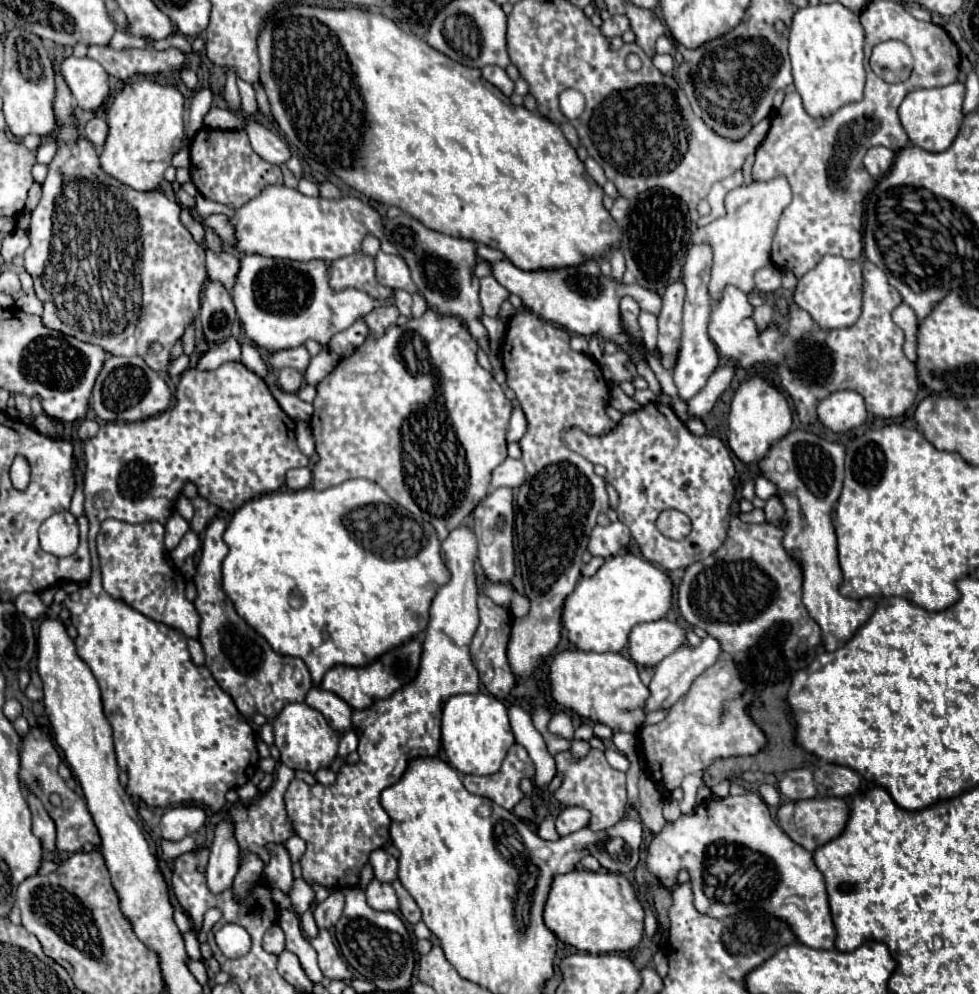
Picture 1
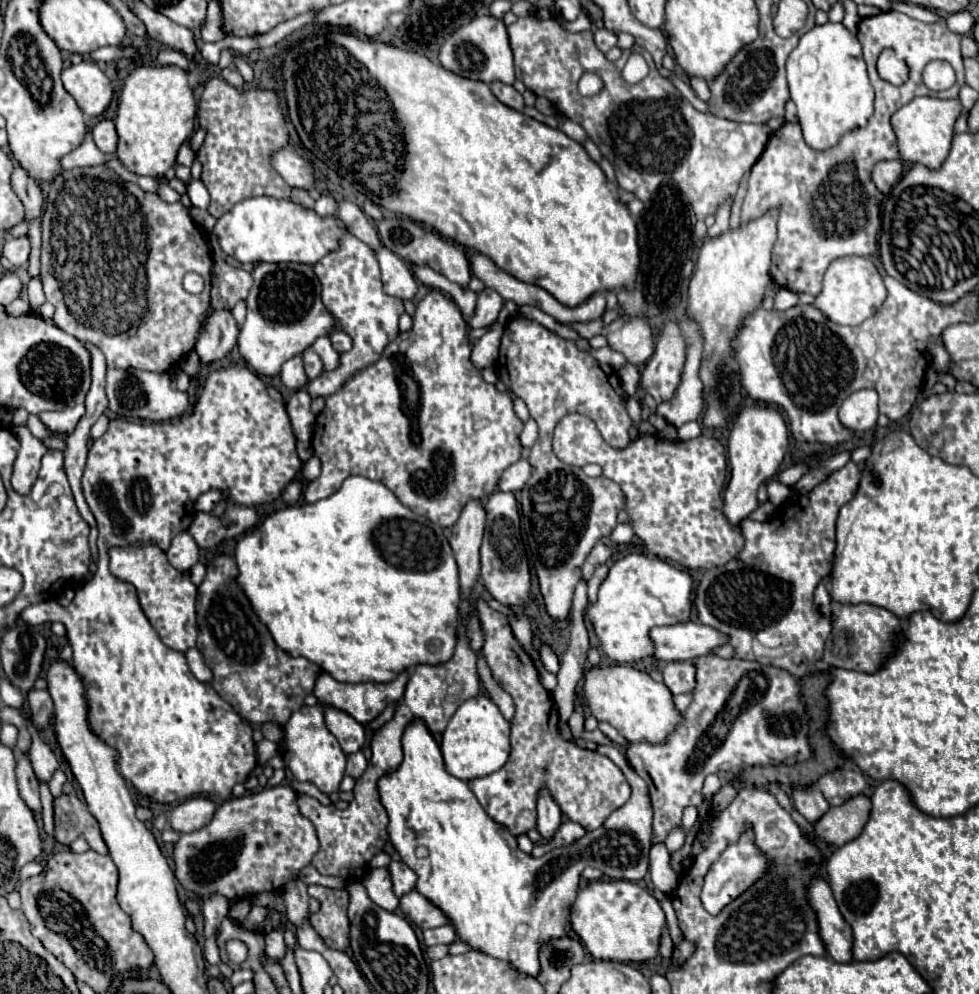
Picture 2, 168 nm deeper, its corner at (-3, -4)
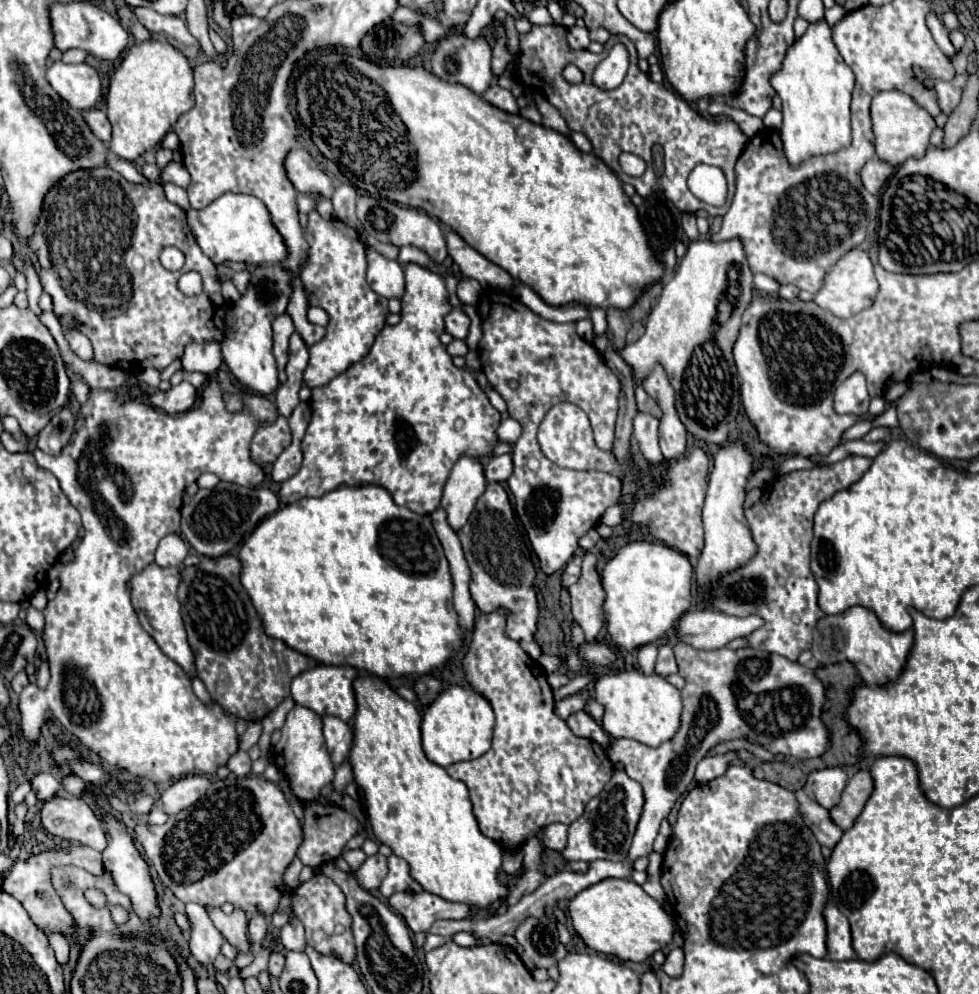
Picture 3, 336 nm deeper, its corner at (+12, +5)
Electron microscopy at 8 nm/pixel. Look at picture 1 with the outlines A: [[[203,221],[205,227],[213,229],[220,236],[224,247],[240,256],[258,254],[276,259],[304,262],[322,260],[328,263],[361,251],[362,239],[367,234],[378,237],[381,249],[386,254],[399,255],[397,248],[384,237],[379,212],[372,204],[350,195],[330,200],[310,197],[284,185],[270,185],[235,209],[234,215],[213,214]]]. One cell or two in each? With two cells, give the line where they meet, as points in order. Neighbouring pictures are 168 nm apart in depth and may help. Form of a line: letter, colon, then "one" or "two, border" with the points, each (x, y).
A: two, border (229, 217), (234, 238), (232, 248)

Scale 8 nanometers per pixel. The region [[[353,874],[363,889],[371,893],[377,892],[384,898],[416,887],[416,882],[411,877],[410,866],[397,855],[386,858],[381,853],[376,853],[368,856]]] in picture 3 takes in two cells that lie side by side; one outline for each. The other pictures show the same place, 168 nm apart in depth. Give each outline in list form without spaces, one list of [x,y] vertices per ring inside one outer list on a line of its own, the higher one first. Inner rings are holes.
[[[376,853],[376,855],[368,856],[362,866],[353,874],[363,889],[374,893],[379,890],[388,870],[388,858],[381,853]]]
[[[390,855],[387,858],[389,870],[377,891],[378,895],[390,898],[396,892],[407,892],[407,889],[416,887],[408,863],[397,855]]]

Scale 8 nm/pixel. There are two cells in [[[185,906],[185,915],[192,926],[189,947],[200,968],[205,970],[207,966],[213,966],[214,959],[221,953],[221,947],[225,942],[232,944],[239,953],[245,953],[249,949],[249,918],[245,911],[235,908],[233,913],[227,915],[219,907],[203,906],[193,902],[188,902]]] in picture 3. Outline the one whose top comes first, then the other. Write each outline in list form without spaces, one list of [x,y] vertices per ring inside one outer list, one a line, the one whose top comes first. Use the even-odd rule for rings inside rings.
[[[188,902],[185,906],[185,915],[192,926],[189,933],[190,951],[200,968],[205,970],[207,966],[213,966],[226,938],[212,924],[205,906],[193,902]]]
[[[205,906],[205,909],[214,927],[226,938],[226,942],[232,944],[239,953],[245,953],[251,943],[248,936],[249,918],[245,911],[235,908],[233,913],[227,915],[219,907]]]

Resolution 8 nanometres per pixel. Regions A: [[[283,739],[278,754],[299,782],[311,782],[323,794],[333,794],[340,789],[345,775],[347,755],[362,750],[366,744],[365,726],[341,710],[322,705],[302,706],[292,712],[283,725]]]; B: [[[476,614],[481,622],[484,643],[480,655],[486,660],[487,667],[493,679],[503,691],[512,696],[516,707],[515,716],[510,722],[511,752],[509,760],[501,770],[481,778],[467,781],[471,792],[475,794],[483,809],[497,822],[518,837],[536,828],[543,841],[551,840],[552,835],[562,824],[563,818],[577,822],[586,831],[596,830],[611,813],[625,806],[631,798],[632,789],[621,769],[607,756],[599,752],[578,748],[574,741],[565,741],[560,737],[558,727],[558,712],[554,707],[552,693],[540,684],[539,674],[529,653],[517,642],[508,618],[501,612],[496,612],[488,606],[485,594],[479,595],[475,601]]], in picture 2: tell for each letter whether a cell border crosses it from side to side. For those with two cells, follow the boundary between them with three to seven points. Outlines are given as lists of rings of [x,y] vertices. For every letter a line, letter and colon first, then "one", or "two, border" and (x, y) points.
A: two, border (324, 707), (324, 723), (346, 755)
B: two, border (563, 817), (544, 786), (538, 791), (535, 800), (536, 827)

